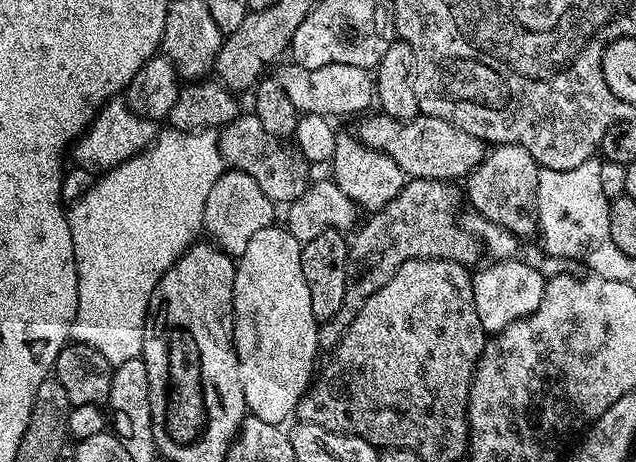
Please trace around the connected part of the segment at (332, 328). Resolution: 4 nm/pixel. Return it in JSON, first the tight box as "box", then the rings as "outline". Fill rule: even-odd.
{"box":[316,179,477,350],"outline":[[[409,179],[385,208],[371,213],[368,221],[355,229],[356,237],[351,237],[348,250],[346,295],[342,298],[342,306],[338,306],[334,318],[319,321],[316,329],[321,349],[331,350],[340,345],[354,318],[358,318],[358,310],[362,310],[366,298],[382,290],[408,260],[420,260],[420,254],[430,254],[430,248],[440,254],[440,260],[452,260],[452,250],[456,250],[454,258],[472,256],[472,243],[477,239],[458,223],[456,207],[460,200],[462,204],[462,192],[456,187],[455,183],[446,180]],[[430,236],[446,242],[430,242]]]}

